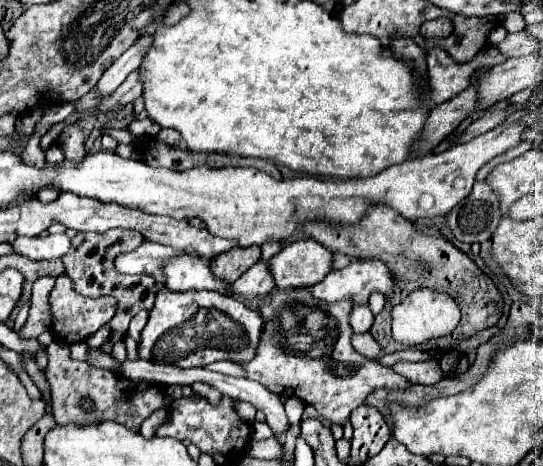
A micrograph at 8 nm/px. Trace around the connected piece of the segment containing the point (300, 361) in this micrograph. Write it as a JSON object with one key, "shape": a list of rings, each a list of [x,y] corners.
{"shape":[[[275,287],[270,292],[270,302],[258,310],[264,328],[256,358],[242,364],[246,378],[260,382],[280,396],[302,398],[326,420],[340,426],[350,418],[354,408],[364,404],[374,388],[406,388],[410,382],[404,376],[352,348],[352,328],[348,322],[350,310],[350,298],[346,298],[346,302],[328,304],[310,298],[308,288],[278,290]]]}

